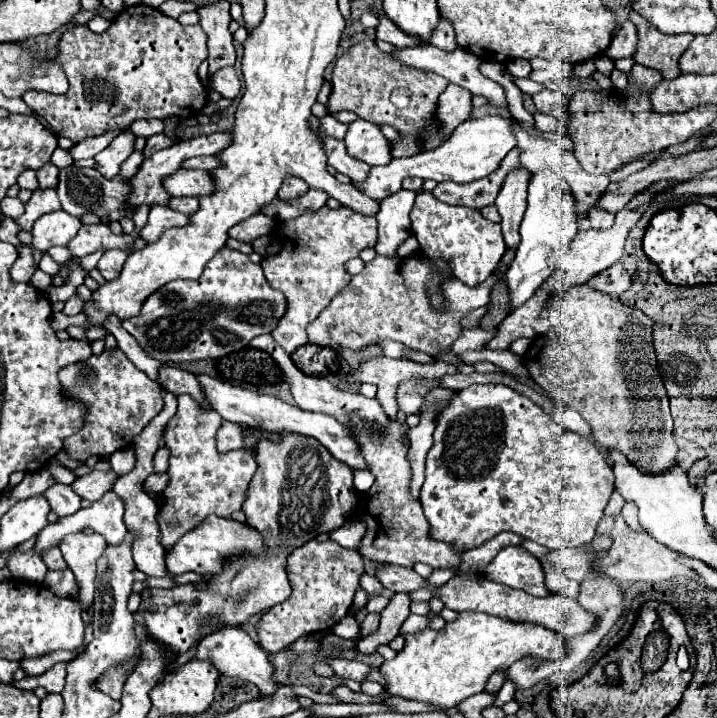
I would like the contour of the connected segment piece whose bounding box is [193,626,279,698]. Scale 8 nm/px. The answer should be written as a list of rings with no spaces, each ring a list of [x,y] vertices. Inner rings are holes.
[[[225,626],[225,628],[219,628],[217,632],[213,632],[211,636],[203,638],[203,642],[199,644],[197,652],[193,654],[195,660],[211,660],[215,664],[215,668],[225,674],[225,676],[231,676],[231,678],[243,678],[243,680],[249,680],[253,682],[257,688],[259,688],[259,696],[261,698],[267,698],[267,696],[273,696],[279,688],[279,682],[273,678],[273,666],[271,662],[267,660],[267,654],[247,636],[247,632],[243,632],[239,626]]]

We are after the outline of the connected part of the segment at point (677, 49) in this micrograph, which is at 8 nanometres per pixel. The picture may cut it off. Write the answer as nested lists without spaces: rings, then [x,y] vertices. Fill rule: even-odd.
[[[631,10],[629,20],[637,26],[637,32],[639,32],[639,44],[637,44],[637,52],[635,52],[633,60],[641,66],[661,72],[661,76],[667,80],[677,78],[681,74],[679,58],[689,48],[689,44],[695,36],[663,34],[651,22],[647,22],[643,16],[639,16],[635,10]]]

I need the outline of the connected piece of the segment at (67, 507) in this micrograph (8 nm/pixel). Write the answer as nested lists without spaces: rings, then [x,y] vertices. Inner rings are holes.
[[[55,484],[45,492],[45,498],[51,504],[51,510],[57,516],[71,516],[81,508],[81,496],[73,492],[71,486]]]

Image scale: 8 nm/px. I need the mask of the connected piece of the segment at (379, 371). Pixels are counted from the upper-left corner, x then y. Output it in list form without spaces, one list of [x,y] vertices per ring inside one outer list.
[[[377,356],[377,358],[371,358],[371,360],[365,360],[363,364],[359,364],[359,368],[351,374],[347,374],[345,378],[339,378],[339,382],[347,382],[347,384],[375,384],[379,388],[376,399],[381,402],[381,406],[387,416],[395,418],[397,416],[397,404],[395,404],[395,392],[397,392],[397,386],[403,382],[403,380],[411,380],[415,376],[419,378],[427,378],[427,380],[435,380],[439,376],[447,376],[447,374],[457,374],[457,366],[455,364],[447,364],[445,360],[435,360],[435,362],[427,362],[427,364],[417,364],[417,362],[411,362],[411,360],[403,360],[403,358],[387,358],[387,356]]]

